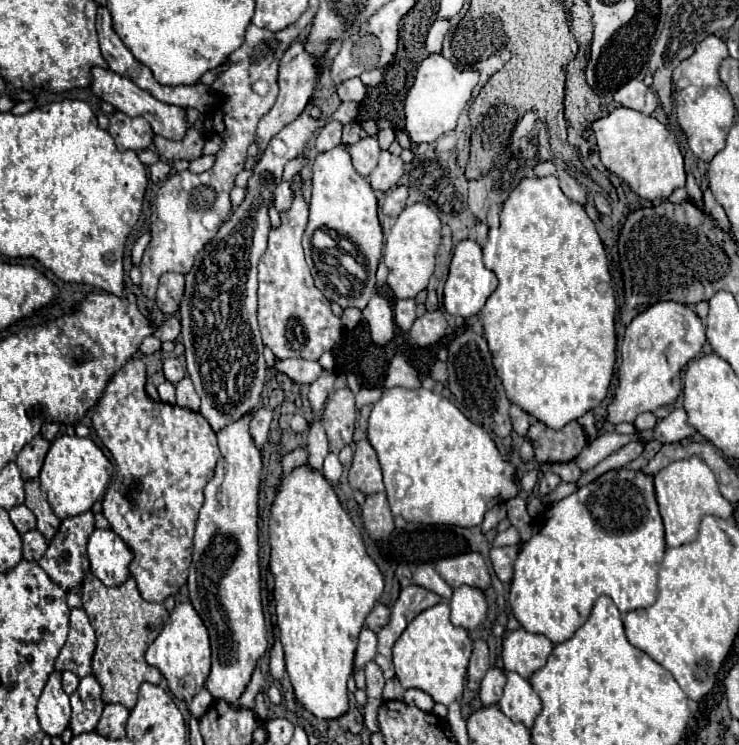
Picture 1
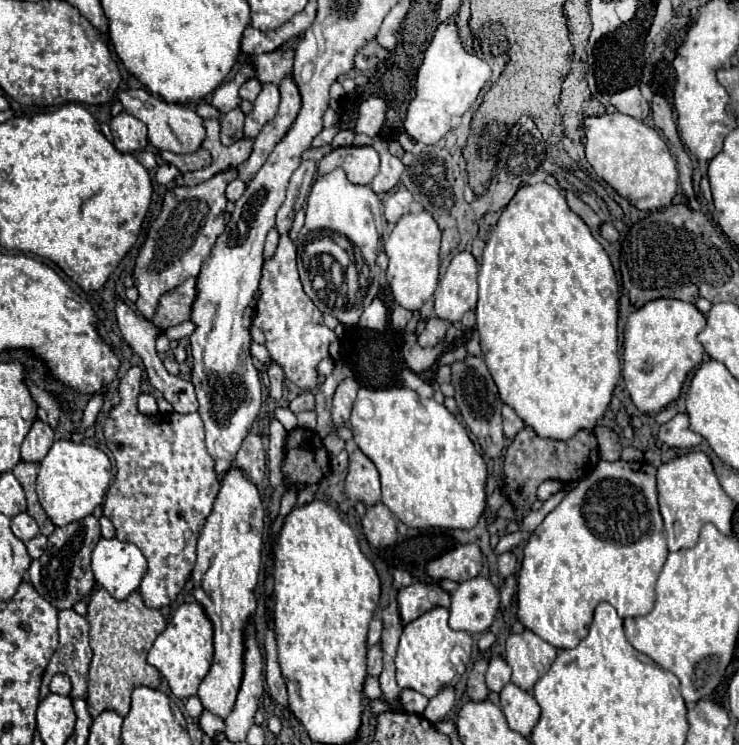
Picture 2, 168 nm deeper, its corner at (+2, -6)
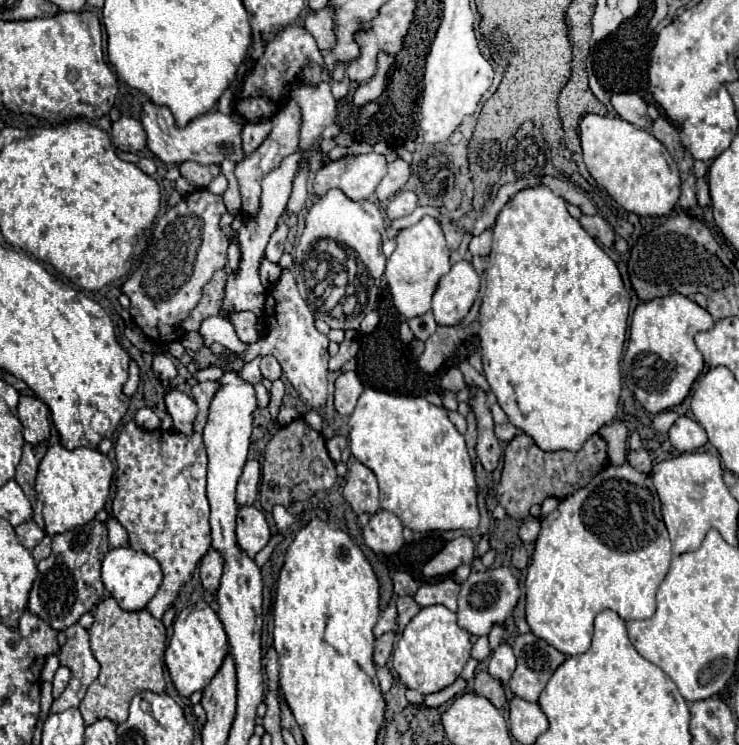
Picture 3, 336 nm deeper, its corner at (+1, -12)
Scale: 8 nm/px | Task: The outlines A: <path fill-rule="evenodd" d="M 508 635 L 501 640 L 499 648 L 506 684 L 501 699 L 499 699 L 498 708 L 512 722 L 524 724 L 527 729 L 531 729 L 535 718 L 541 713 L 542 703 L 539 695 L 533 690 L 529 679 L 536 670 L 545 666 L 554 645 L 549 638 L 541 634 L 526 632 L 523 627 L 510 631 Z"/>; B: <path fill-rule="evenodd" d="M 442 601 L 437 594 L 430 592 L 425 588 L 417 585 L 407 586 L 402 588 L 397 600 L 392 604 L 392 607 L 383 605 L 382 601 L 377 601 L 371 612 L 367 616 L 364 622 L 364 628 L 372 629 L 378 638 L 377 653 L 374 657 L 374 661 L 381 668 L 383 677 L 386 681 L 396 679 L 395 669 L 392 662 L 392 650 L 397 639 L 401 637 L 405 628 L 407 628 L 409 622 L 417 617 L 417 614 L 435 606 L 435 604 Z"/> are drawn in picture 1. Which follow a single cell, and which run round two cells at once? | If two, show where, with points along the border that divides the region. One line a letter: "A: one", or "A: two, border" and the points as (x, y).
A: two, border (504, 670), (516, 671), (528, 679)
B: two, border (390, 607), (390, 614), (386, 624), (376, 633)

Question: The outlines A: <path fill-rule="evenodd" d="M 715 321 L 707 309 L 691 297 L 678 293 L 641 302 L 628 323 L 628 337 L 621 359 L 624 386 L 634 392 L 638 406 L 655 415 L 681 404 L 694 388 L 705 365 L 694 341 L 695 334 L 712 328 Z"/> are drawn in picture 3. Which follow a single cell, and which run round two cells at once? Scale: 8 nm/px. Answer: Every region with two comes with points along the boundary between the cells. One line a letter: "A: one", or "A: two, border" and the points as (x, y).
A: one

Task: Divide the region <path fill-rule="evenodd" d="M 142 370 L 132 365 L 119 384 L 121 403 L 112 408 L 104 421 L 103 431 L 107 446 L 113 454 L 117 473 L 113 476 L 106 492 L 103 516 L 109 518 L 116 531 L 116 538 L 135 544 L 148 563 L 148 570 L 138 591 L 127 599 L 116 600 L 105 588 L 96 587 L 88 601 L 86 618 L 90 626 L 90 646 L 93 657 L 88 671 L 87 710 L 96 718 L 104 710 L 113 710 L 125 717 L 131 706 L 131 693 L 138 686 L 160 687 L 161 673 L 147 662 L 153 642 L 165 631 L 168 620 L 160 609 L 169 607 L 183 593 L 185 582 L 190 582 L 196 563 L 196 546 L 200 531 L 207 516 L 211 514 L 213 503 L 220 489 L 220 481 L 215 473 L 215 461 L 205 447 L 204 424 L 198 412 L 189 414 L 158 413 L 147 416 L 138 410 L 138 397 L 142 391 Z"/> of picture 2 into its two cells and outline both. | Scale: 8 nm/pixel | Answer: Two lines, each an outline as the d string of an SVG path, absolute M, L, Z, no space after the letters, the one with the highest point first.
M132 365L119 384L121 403L112 408L104 421L103 431L107 446L113 454L117 473L106 492L103 516L109 518L116 531L116 538L135 544L148 563L148 570L138 589L145 606L163 609L169 607L183 593L185 582L190 582L196 563L196 546L200 531L220 489L215 473L215 461L205 447L204 424L198 412L189 414L158 413L147 416L138 410L138 397L142 391L142 370Z
M96 587L88 601L86 618L90 626L90 646L93 657L88 671L87 710L96 718L104 710L113 710L125 717L131 706L131 693L138 686L160 687L161 673L147 662L153 642L165 631L168 620L160 609L145 606L139 591L127 599L116 600L105 588Z

